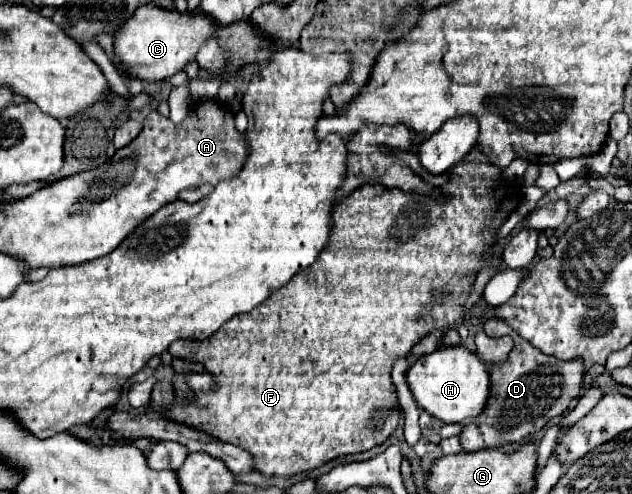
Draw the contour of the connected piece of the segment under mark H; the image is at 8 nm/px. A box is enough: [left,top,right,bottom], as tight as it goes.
[406,347,490,425]

